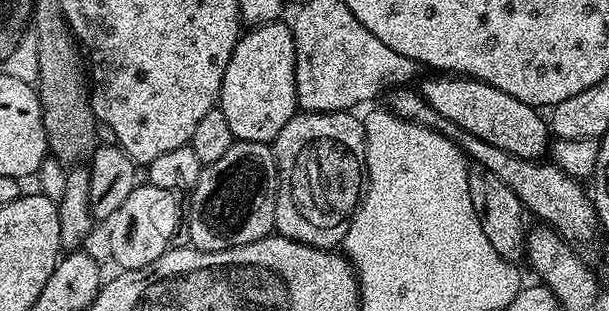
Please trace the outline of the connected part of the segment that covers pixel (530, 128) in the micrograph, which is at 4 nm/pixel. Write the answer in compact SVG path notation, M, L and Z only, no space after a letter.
M435 77L427 79L417 87L420 95L441 117L456 123L461 129L473 133L481 141L489 141L489 145L497 145L497 149L505 149L505 153L513 153L522 159L542 160L549 151L549 123L543 119L538 110L527 103L517 101L517 97L509 97L501 89L480 79L470 77Z

